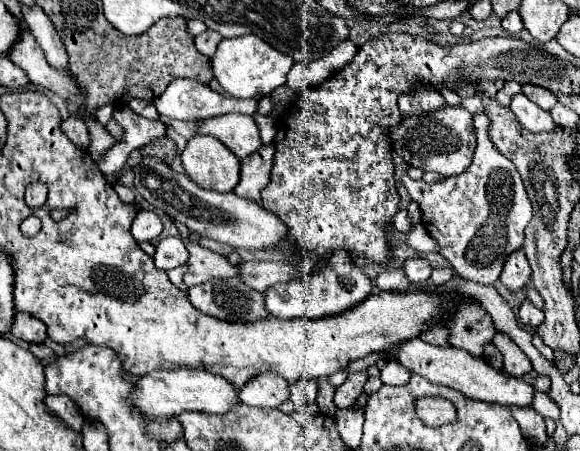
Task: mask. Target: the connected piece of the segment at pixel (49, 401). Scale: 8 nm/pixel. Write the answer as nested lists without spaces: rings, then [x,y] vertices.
[[[49,395],[49,397],[45,397],[45,407],[47,407],[47,411],[51,411],[55,417],[63,419],[65,425],[69,425],[69,429],[81,431],[85,419],[83,419],[83,415],[79,413],[77,405],[75,405],[69,397],[65,397],[65,395]]]

